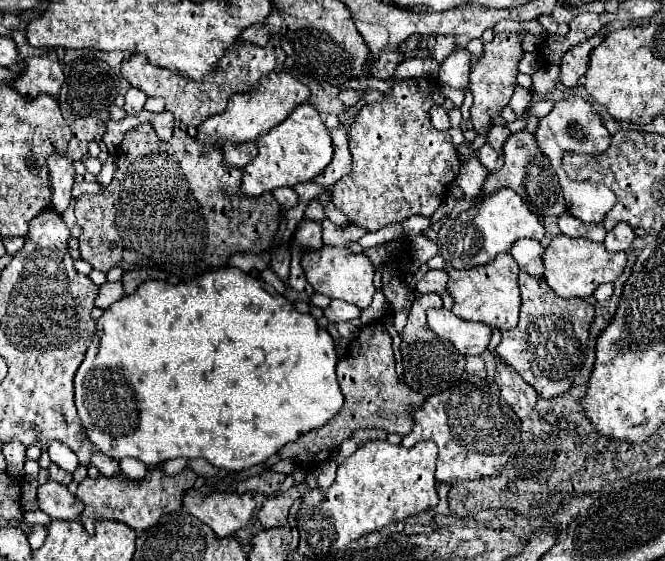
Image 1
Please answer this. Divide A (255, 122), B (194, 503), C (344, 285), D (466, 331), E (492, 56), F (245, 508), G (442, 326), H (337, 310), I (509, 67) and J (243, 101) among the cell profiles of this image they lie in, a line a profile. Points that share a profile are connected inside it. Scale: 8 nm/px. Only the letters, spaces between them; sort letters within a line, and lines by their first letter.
A J
B F
C
D G
E I
H

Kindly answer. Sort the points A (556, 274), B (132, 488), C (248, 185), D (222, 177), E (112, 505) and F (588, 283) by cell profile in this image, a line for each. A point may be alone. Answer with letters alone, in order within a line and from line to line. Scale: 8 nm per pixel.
A F
B E
C
D

